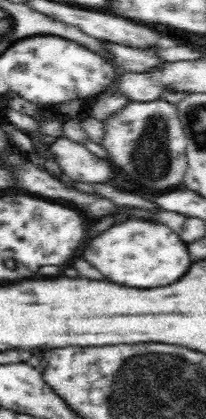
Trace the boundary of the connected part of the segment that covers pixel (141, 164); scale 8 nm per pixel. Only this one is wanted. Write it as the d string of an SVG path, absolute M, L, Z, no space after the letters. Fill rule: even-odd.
M161 98L148 102L131 102L103 122L104 136L100 144L107 150L107 159L133 183L163 191L183 181L187 169L186 135L175 104Z

